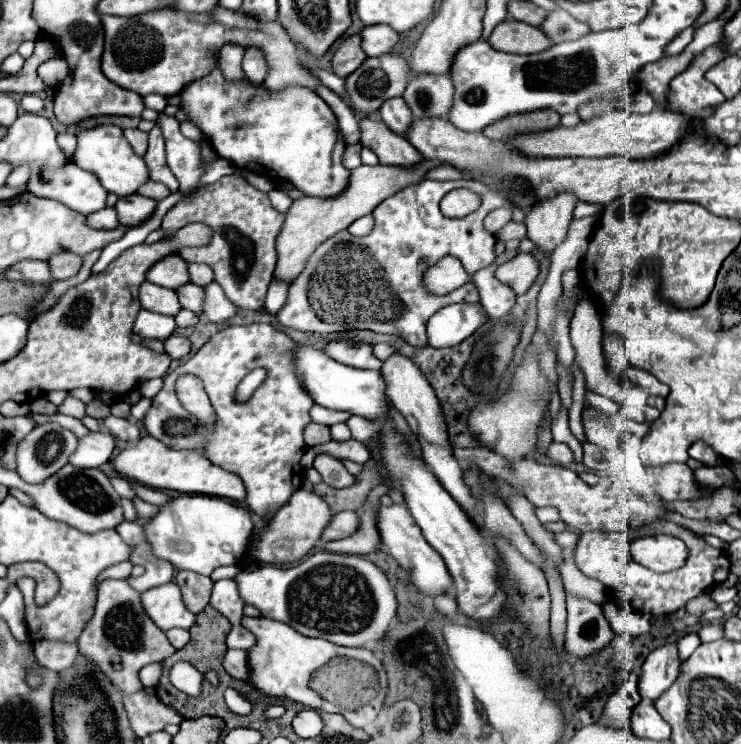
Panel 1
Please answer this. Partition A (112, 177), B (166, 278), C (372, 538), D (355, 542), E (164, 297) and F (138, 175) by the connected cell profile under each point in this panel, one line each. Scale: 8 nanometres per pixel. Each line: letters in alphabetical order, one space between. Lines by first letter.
A F
B
C D
E

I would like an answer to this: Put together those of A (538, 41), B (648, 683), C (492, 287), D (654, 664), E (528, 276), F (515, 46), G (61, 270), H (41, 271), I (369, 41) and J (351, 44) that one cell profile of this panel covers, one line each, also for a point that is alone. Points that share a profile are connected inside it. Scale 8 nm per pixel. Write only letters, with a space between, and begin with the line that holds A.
A F
B D
C
E
G
H
I
J

